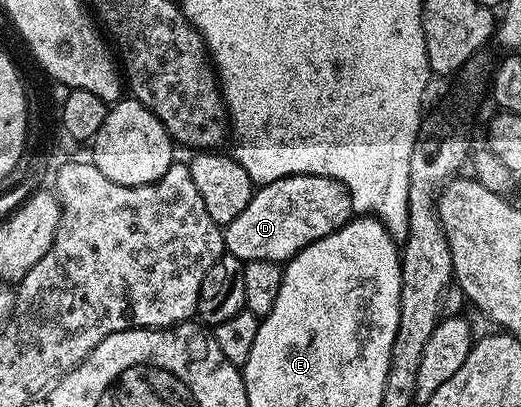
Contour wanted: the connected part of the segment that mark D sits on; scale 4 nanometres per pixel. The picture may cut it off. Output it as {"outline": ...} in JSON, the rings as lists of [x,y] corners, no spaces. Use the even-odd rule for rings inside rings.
{"outline":[[[312,174],[273,178],[269,184],[256,189],[249,204],[245,204],[245,209],[226,226],[223,232],[223,245],[226,253],[237,256],[245,264],[253,260],[269,260],[283,264],[309,244],[329,236],[334,230],[341,229],[346,222],[351,221],[352,217],[351,193],[334,178]]]}

